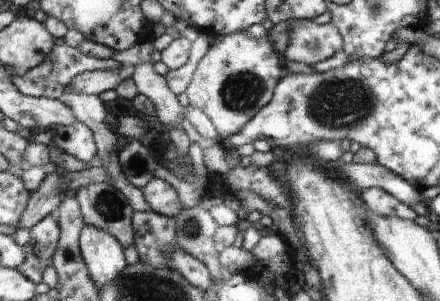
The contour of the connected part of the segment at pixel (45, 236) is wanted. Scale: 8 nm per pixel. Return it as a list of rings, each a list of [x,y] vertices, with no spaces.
[[[49,215],[31,230],[31,238],[25,245],[25,263],[19,267],[19,271],[36,284],[45,279],[45,271],[53,267],[55,253],[59,249],[62,235],[59,216]]]

